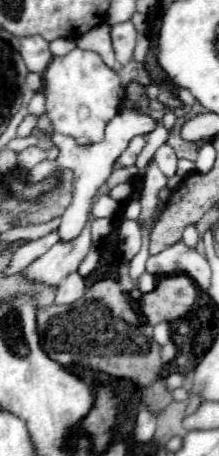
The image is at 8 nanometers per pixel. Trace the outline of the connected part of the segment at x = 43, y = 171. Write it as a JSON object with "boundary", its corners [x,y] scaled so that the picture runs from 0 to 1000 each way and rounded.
{"boundary":[[[548,239],[530,248],[530,257],[511,257],[475,283],[475,305],[457,314],[411,314],[411,318],[365,318],[338,300],[292,300],[274,296],[265,309],[247,309],[247,318],[274,327],[265,344],[256,349],[219,349],[219,353],[192,353],[174,357],[155,371],[137,371],[137,397],[183,397],[201,384],[219,384],[228,375],[247,371],[320,371],[338,379],[338,393],[329,393],[329,423],[338,423],[338,436],[320,445],[320,454],[301,458],[301,467],[283,471],[283,489],[265,498],[265,520],[274,529],[311,533],[329,524],[347,524],[365,515],[365,507],[384,502],[384,493],[402,489],[411,480],[411,463],[420,463],[420,445],[429,445],[429,432],[447,423],[447,414],[502,393],[511,375],[521,375],[521,362],[539,353],[539,344],[557,340],[557,331],[584,322],[594,305],[621,300],[621,296],[667,296],[685,287],[703,287],[712,279],[712,265],[621,239]]]}

